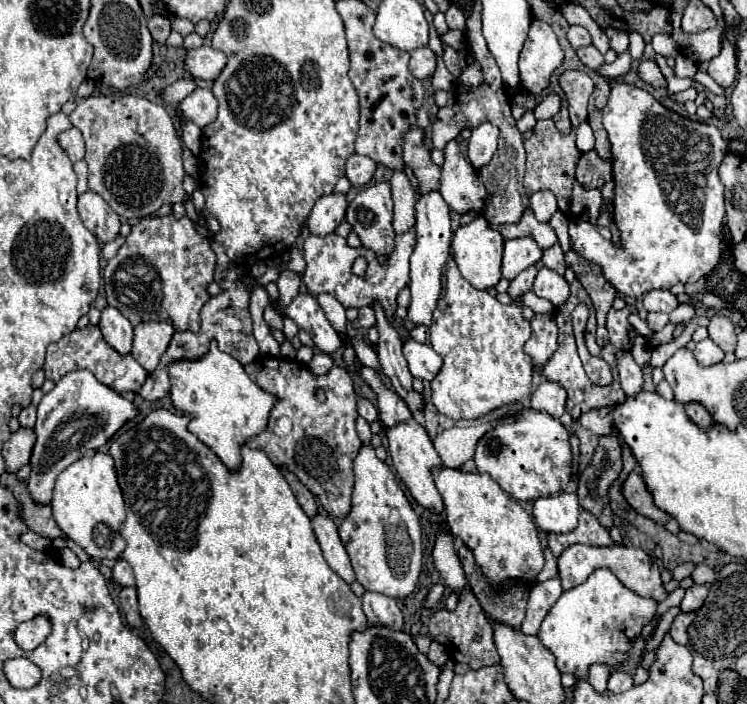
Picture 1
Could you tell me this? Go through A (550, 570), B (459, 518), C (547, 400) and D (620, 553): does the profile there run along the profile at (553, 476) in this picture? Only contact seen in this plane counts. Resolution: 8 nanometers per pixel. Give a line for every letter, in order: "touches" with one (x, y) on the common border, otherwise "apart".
A: apart
B: touches (498, 484)
C: touches (544, 412)
D: apart

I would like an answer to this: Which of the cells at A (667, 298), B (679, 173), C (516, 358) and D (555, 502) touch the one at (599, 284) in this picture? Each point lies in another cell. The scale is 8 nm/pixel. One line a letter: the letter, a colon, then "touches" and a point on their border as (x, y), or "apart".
A: apart
B: touches (597, 267)
C: apart
D: apart

